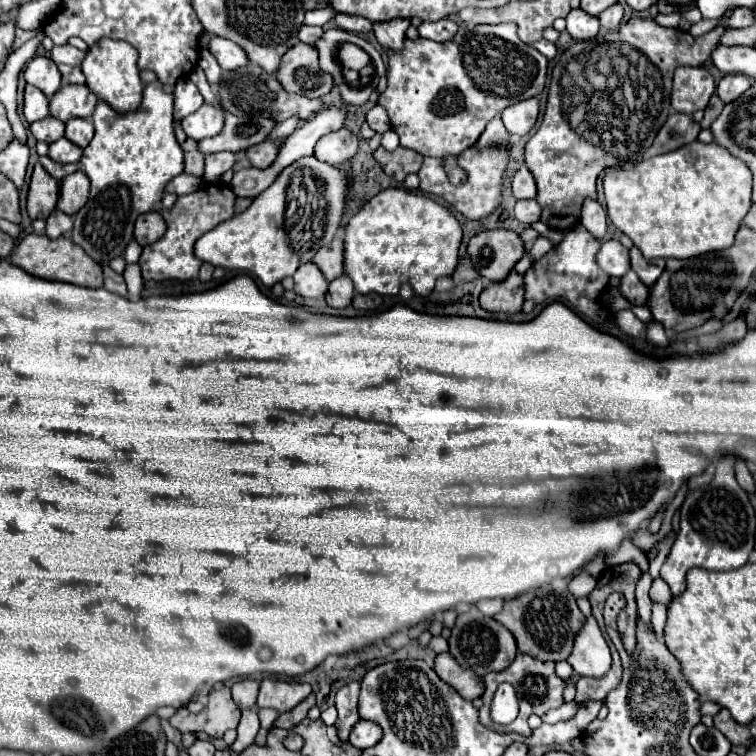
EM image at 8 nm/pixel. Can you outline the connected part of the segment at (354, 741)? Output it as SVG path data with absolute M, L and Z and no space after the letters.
M360 720L356 722L356 726L350 732L348 742L360 750L370 748L374 744L378 744L382 740L382 728L370 720Z

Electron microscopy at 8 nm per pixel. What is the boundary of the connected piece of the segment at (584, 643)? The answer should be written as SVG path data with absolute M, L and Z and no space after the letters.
M592 616L586 618L582 630L574 638L574 648L568 656L568 662L578 676L602 678L610 670L610 648Z

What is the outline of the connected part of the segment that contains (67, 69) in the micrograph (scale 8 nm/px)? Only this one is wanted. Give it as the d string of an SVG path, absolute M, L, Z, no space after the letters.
M58 64L58 70L64 78L64 82L70 82L70 84L84 84L84 74L78 66L66 66L66 64Z

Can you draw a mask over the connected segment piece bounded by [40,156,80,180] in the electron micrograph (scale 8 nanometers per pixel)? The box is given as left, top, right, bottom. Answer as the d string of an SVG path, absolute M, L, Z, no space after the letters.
M42 156L40 158L40 164L46 168L46 172L50 172L50 176L54 176L56 180L62 180L64 176L80 170L80 164L60 164L60 162L54 162L50 156Z

